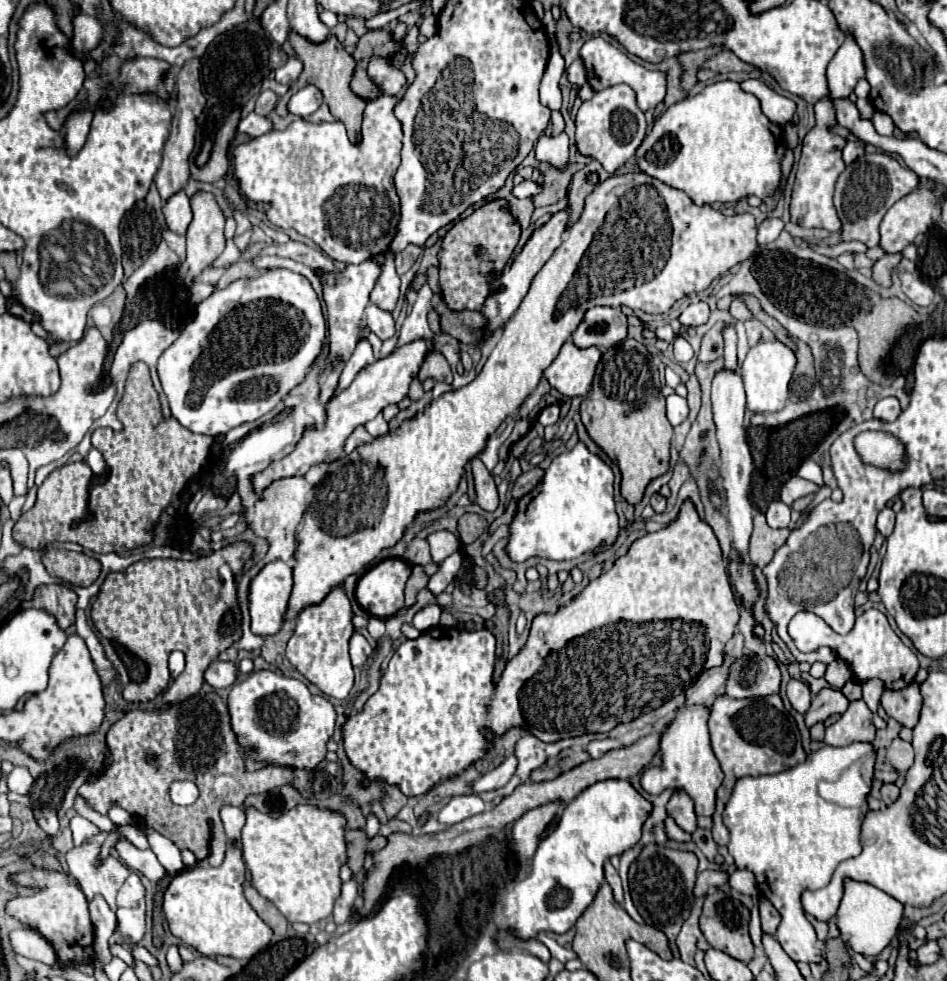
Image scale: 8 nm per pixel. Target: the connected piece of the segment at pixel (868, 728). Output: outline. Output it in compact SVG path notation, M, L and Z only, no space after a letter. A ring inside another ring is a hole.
M859 699L851 701L841 719L827 727L825 743L841 747L855 741L873 741L875 733L877 729L873 725L873 711L863 699Z

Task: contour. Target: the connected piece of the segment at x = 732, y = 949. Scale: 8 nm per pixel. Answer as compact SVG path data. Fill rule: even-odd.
M719 889L705 897L703 913L701 913L701 931L711 947L725 951L731 957L747 963L753 957L753 943L749 939L747 925L749 925L749 909L741 901L731 899L731 895L727 895Z

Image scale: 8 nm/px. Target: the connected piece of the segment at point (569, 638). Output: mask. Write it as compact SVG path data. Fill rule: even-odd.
M685 501L677 521L669 523L663 531L647 533L645 537L637 539L629 547L627 555L617 559L615 565L605 575L593 579L569 605L559 609L555 615L537 615L533 619L533 625L531 625L527 645L519 651L517 657L513 657L507 663L507 669L503 671L497 685L493 685L495 637L487 629L471 633L471 631L457 631L453 627L439 625L439 629L437 627L429 629L429 631L421 633L421 637L415 641L407 639L405 643L401 643L401 647L395 651L393 659L389 661L389 669L385 671L385 675L379 681L377 693L369 697L369 701L365 703L365 707L359 715L349 717L347 723L343 725L343 745L345 745L347 757L351 759L351 763L357 769L361 769L367 775L367 779L373 781L379 777L381 781L399 787L399 791L405 793L407 797L423 795L437 781L461 773L465 767L469 767L471 763L475 763L477 759L483 757L483 753L487 749L487 741L483 739L481 729L485 729L485 727L489 727L495 735L501 735L509 727L521 727L523 725L537 739L553 743L553 741L559 741L563 737L577 737L577 735L585 735L585 733L607 733L617 723L633 721L635 717L661 707L667 699L685 691L689 687L689 681L695 681L701 671L723 665L723 657L725 657L723 651L725 651L727 641L733 637L737 621L739 621L739 605L735 603L733 589L731 589L727 573L725 573L725 563L723 563L723 555L721 555L721 547L717 543L717 537L713 535L713 529L703 519L699 519L699 515L695 513L695 507L689 501Z

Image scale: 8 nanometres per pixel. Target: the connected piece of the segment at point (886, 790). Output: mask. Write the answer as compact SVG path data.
M883 785L883 787L881 787L881 799L883 799L885 805L895 803L895 801L899 799L899 789L897 789L897 785Z

